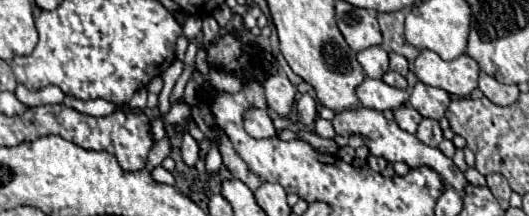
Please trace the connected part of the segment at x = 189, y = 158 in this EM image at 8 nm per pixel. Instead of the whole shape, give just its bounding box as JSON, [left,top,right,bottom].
[181,134,199,168]

